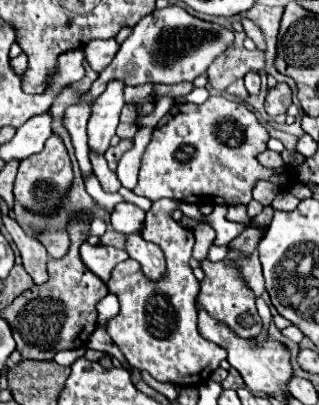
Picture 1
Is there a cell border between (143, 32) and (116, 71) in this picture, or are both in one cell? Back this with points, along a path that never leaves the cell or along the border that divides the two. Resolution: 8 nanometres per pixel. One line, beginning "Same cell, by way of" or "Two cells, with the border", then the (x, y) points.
Same cell, by way of (120, 66)

